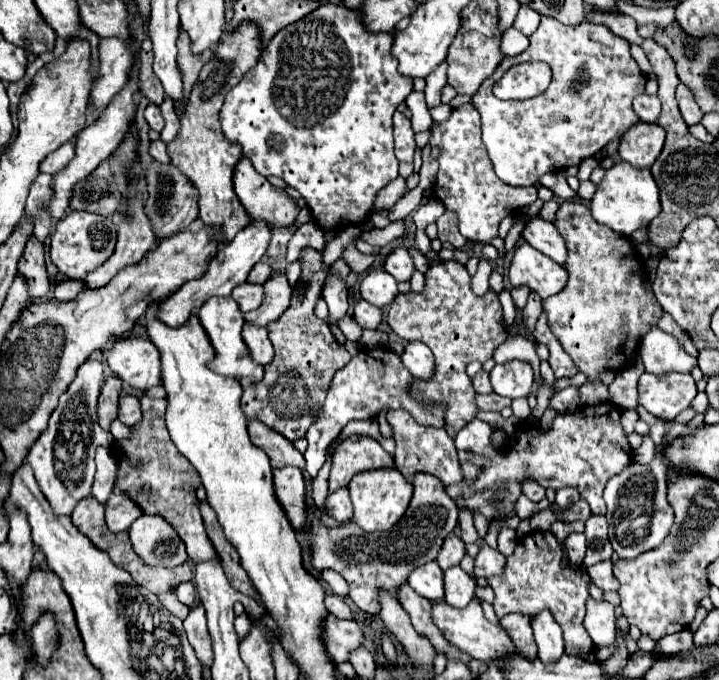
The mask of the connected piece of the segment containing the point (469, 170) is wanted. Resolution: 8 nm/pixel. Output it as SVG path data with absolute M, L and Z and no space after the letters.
M472 104L454 108L452 116L446 122L432 124L430 130L430 146L440 148L440 170L434 182L434 194L444 202L448 210L458 212L458 228L466 240L490 242L498 236L498 224L506 214L530 206L538 198L538 190L534 186L518 188L498 180L486 146L480 142L480 116Z

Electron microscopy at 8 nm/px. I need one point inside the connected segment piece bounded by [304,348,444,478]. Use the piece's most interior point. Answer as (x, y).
(374, 380)

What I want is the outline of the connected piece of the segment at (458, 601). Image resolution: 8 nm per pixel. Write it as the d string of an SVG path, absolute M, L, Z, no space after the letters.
M460 566L444 572L444 600L454 608L464 608L474 596L476 580L470 578Z

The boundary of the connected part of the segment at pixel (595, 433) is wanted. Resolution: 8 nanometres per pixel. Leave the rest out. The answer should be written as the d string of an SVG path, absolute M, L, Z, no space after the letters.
M610 402L580 406L576 412L558 414L546 434L534 432L534 428L528 428L528 422L524 422L508 440L504 454L502 450L494 450L490 446L490 424L482 420L468 422L458 432L454 442L456 448L474 450L486 456L488 462L472 486L462 482L446 486L446 490L458 506L466 506L470 508L470 512L480 510L488 520L514 514L514 502L520 496L520 482L528 474L534 476L544 488L578 488L580 496L590 504L594 514L606 514L606 504L602 498L606 482L634 462L634 448L630 446L628 436L622 428L620 408Z

